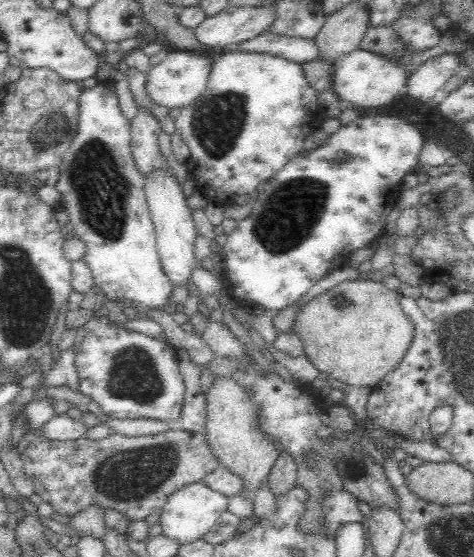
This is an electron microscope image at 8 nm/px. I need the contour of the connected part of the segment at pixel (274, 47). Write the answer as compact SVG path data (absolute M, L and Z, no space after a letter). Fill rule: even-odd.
M267 32L235 45L230 45L228 49L283 56L283 58L298 64L317 59L317 44L314 43L314 39L285 37Z

